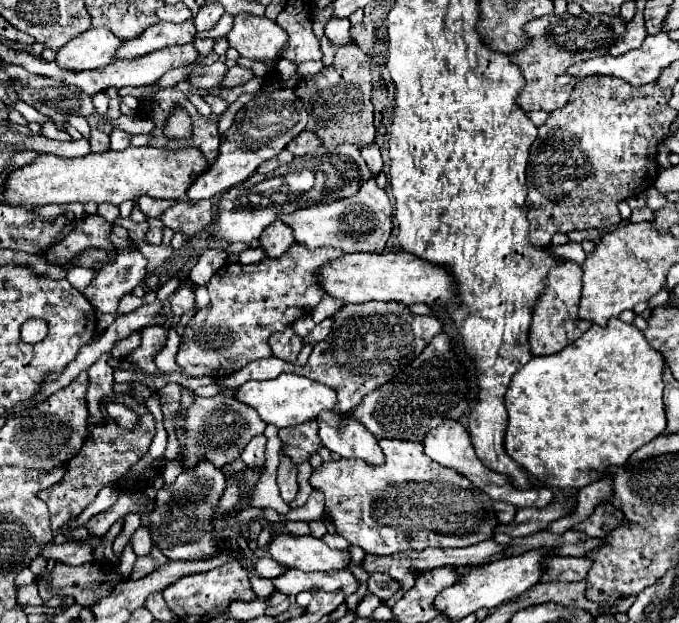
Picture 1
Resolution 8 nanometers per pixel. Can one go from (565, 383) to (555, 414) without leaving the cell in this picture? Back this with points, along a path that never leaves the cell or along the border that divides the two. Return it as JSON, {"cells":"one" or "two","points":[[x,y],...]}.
{"cells":"one","points":[[558,397]]}

